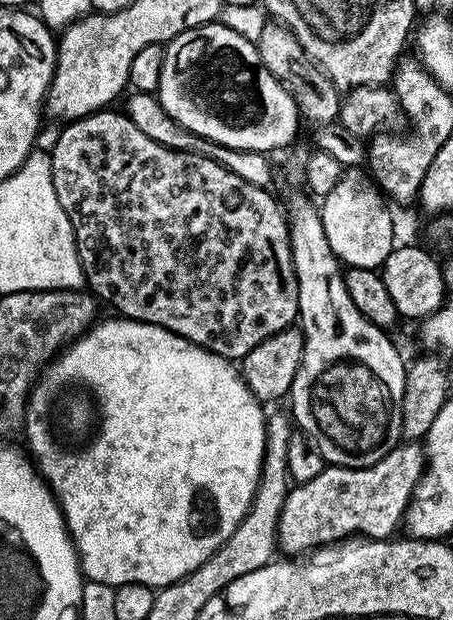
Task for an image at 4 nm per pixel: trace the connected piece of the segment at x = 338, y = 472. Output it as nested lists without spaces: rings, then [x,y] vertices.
[[[399,444],[390,454],[383,456],[383,460],[379,460],[373,466],[367,468],[359,468],[352,470],[346,466],[330,466],[326,465],[323,472],[319,472],[319,476],[315,476],[315,480],[307,480],[306,482],[294,485],[290,489],[289,495],[285,498],[283,504],[283,512],[279,516],[279,524],[277,525],[277,544],[283,551],[286,550],[286,555],[289,556],[305,556],[310,552],[322,547],[330,546],[332,542],[340,542],[342,538],[351,538],[360,536],[362,538],[383,538],[386,540],[392,539],[398,533],[399,527],[402,525],[405,517],[405,510],[409,506],[409,502],[413,499],[413,490],[417,486],[418,480],[421,478],[421,471],[425,469],[425,451],[417,444]]]

